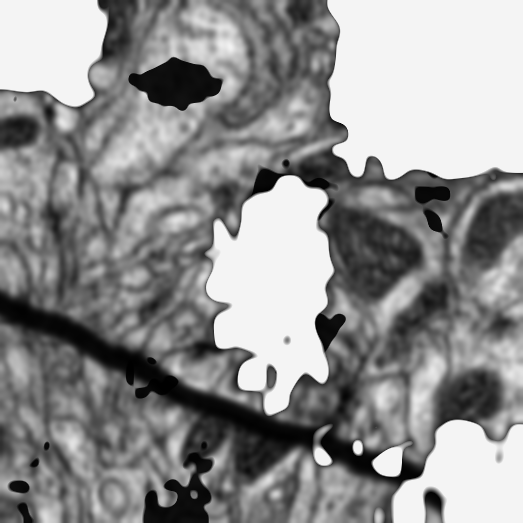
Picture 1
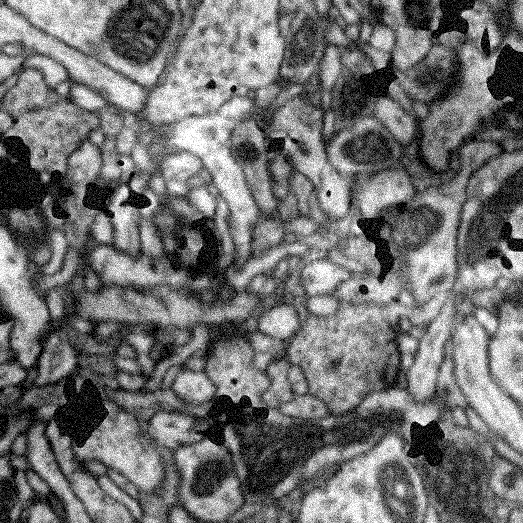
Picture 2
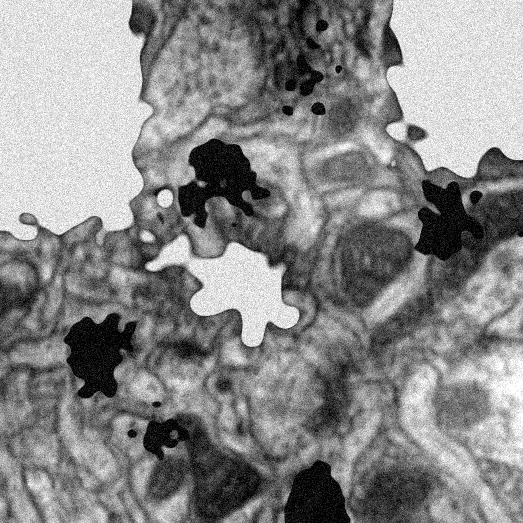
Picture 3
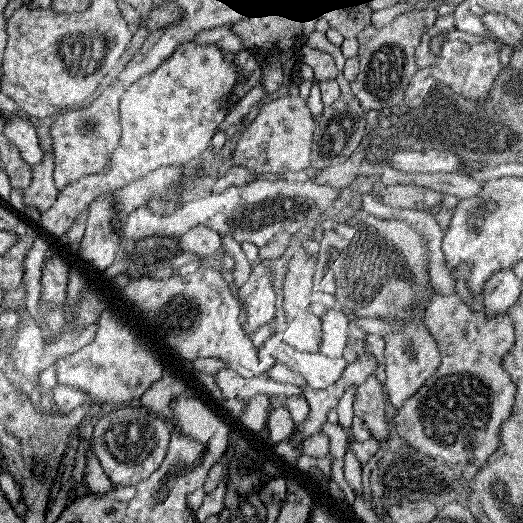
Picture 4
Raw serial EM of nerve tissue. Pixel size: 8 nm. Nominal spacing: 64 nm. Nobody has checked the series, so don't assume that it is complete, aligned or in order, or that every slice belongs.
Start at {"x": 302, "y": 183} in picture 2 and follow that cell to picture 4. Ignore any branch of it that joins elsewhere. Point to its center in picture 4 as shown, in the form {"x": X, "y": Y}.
{"x": 256, "y": 212}

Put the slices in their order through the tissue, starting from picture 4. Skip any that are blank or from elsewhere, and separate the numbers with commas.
4, 1, 3, 2

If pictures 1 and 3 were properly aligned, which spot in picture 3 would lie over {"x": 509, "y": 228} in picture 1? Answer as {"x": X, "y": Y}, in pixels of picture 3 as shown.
{"x": 494, "y": 231}

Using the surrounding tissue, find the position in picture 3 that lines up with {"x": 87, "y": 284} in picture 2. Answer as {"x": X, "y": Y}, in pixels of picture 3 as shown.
{"x": 54, "y": 336}

